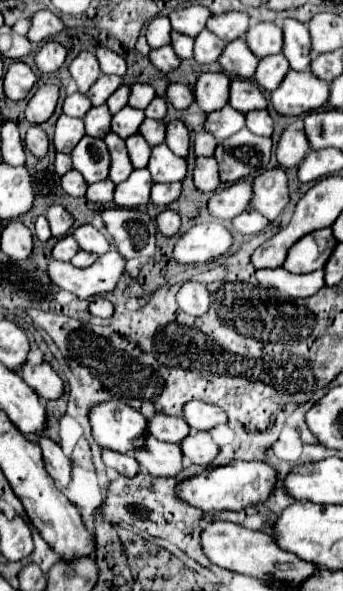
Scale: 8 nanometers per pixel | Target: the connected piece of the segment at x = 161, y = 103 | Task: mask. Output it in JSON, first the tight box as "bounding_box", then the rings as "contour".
{"bounding_box":[145,98,167,120],"contour":[[[155,98],[151,102],[149,108],[145,108],[145,116],[147,118],[155,118],[155,120],[163,120],[167,114],[167,100],[165,98]]]}

